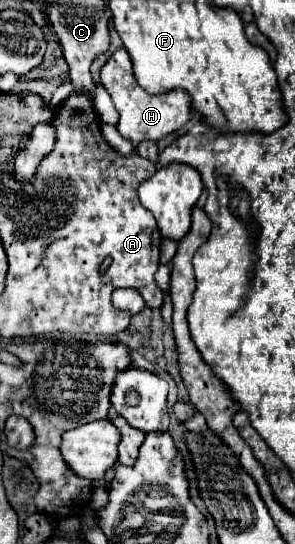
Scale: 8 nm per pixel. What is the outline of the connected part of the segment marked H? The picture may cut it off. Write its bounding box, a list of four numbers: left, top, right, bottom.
[100,49,192,147]

